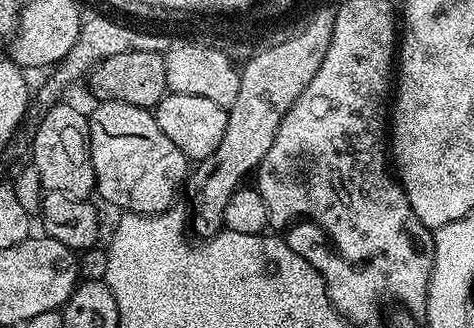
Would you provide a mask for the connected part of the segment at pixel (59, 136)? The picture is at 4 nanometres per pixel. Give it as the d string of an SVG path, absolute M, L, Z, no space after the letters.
M56 103L46 110L47 114L39 121L39 126L35 129L35 138L31 141L31 157L33 167L41 175L41 183L44 190L52 193L68 193L74 197L84 199L90 198L96 192L95 172L91 162L91 140L89 139L89 120L86 112L74 109L71 105Z

